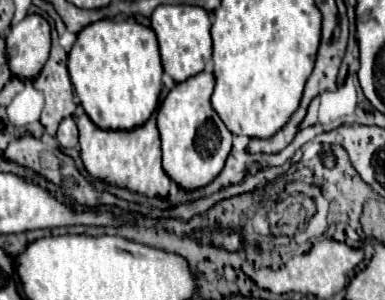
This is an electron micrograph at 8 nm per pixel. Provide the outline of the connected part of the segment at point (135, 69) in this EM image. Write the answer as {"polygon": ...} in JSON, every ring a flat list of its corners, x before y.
{"polygon":[[99,20,89,26,85,26,77,34,77,42,73,44,73,50,69,52,69,78,75,90,75,96,79,98,85,114,91,118,95,126,101,130,133,130,141,124,145,124,151,114,157,110,159,94,161,94,161,58,159,58,159,46,155,42,155,32,151,28,145,28,141,24,129,24,129,22,115,22,115,20]]}

